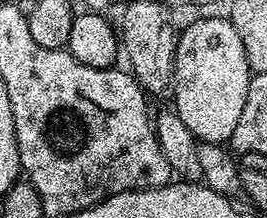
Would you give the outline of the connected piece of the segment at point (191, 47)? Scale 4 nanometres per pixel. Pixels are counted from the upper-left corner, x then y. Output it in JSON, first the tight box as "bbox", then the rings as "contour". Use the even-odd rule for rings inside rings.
{"bbox":[171,16,250,145],"contour":[[[224,16],[201,17],[180,30],[174,55],[171,98],[179,119],[191,127],[198,142],[216,145],[232,142],[239,115],[243,115],[243,103],[247,103],[250,76],[243,43],[235,27]]]}

